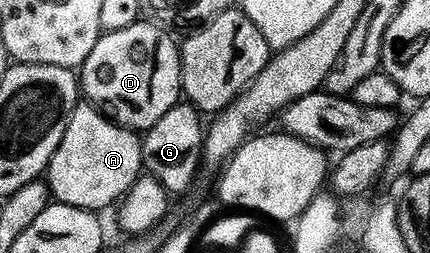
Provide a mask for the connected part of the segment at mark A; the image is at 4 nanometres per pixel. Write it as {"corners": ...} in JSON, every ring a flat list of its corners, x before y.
{"corners":[[87,102,77,103,66,122,62,142,58,142,46,169,51,199,57,204,89,210,115,205,141,175,141,143,141,137,133,129,114,123]]}

